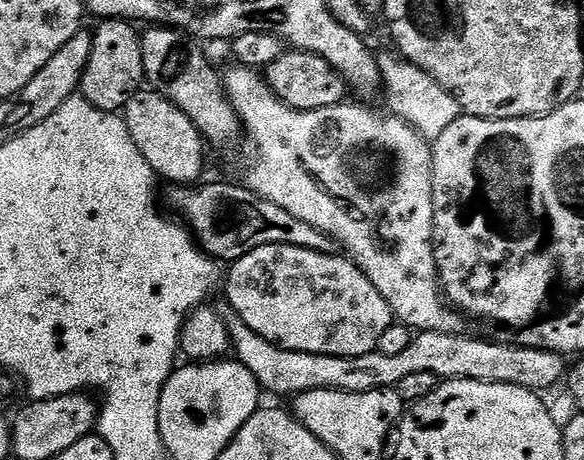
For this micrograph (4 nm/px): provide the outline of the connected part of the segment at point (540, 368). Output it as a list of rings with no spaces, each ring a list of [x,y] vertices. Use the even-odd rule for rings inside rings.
[[[235,314],[228,317],[235,358],[247,366],[257,378],[264,391],[294,396],[307,390],[337,389],[347,393],[366,393],[367,390],[396,387],[411,374],[427,370],[442,381],[478,380],[514,384],[524,388],[542,390],[553,388],[567,376],[566,357],[555,352],[544,352],[538,348],[523,348],[516,343],[492,344],[489,340],[476,340],[473,336],[455,332],[417,332],[411,346],[395,355],[383,355],[375,351],[355,358],[337,355],[303,354],[283,350],[262,335],[247,327]]]

